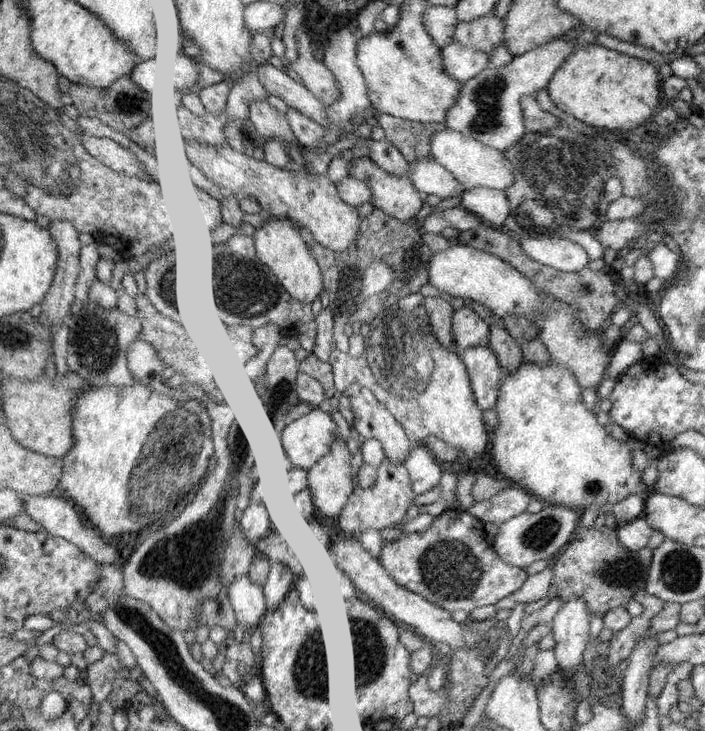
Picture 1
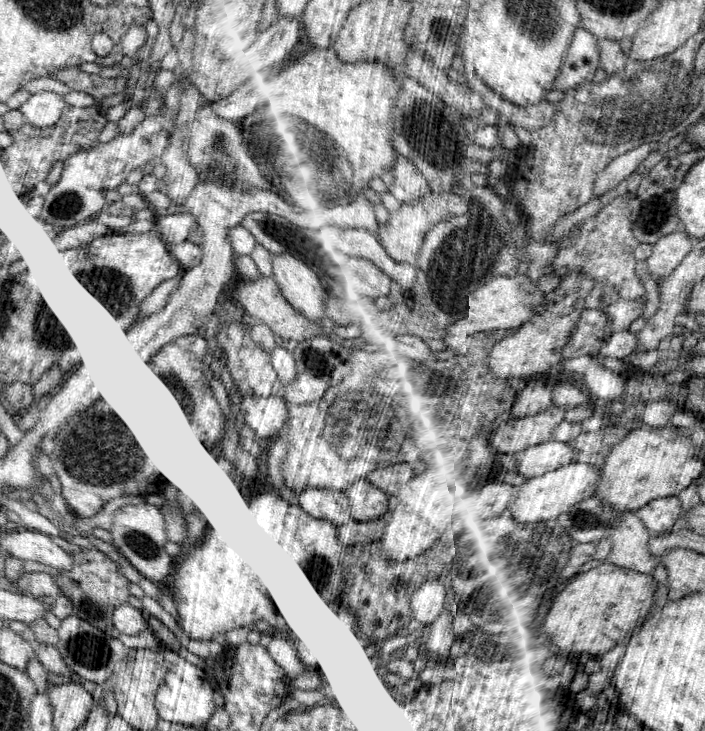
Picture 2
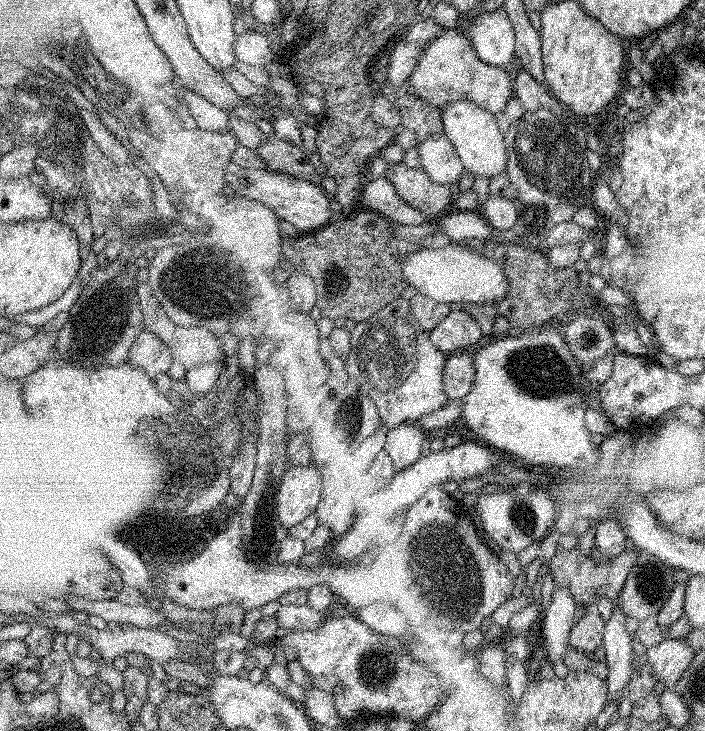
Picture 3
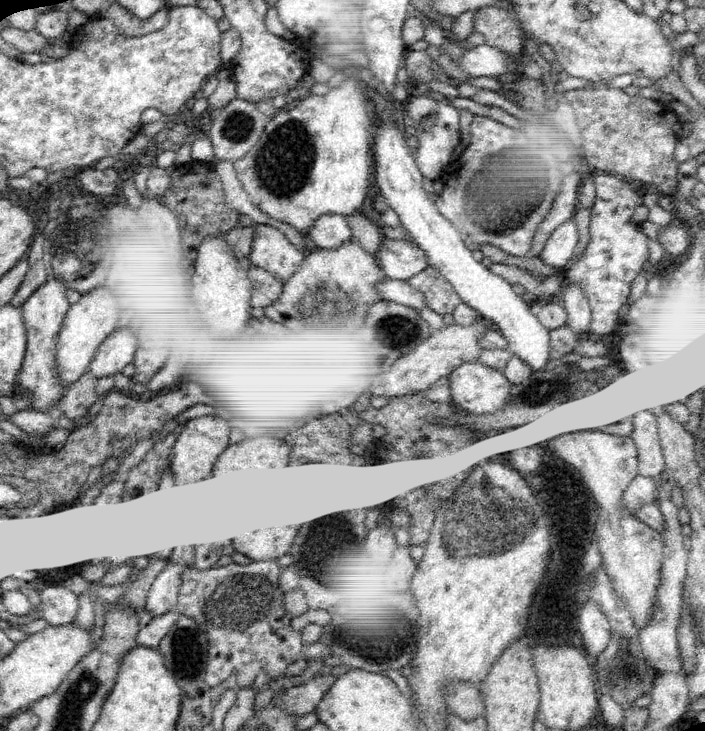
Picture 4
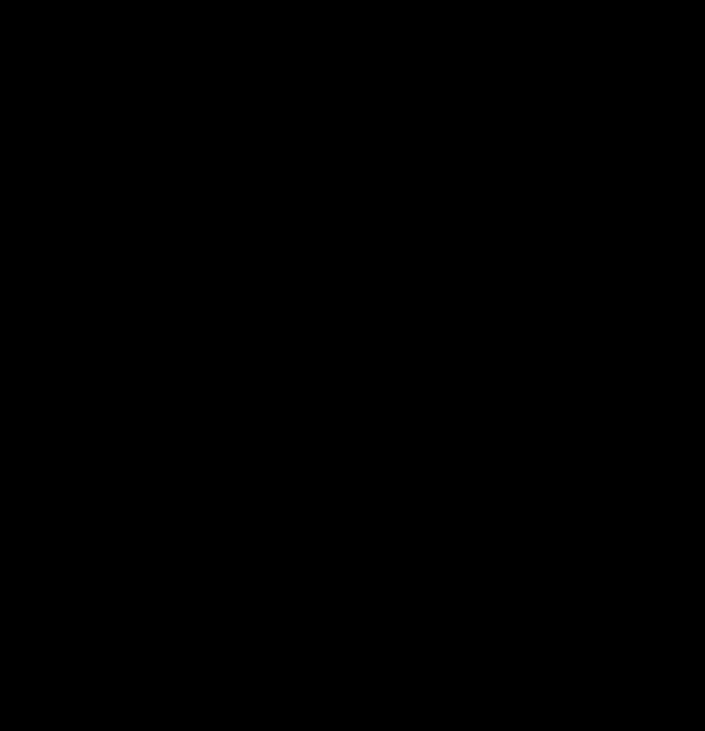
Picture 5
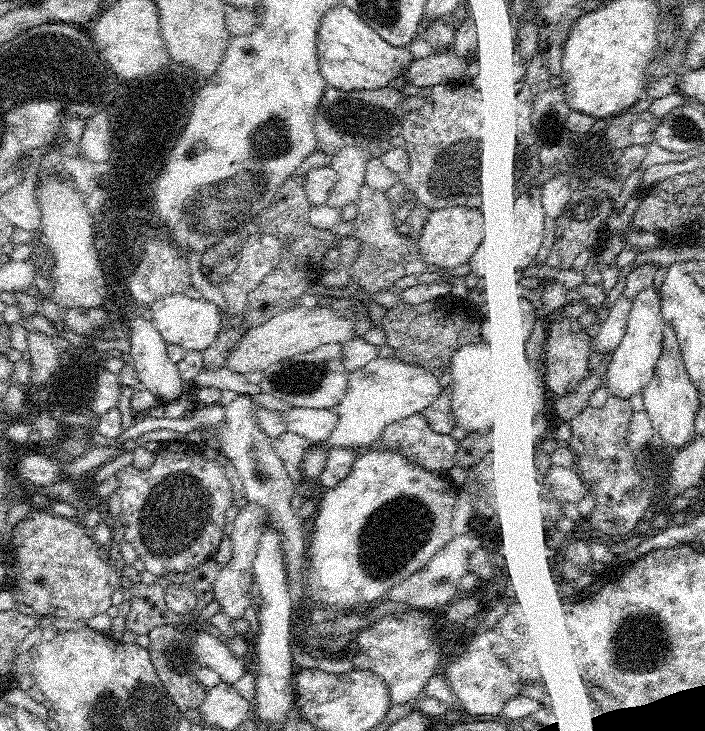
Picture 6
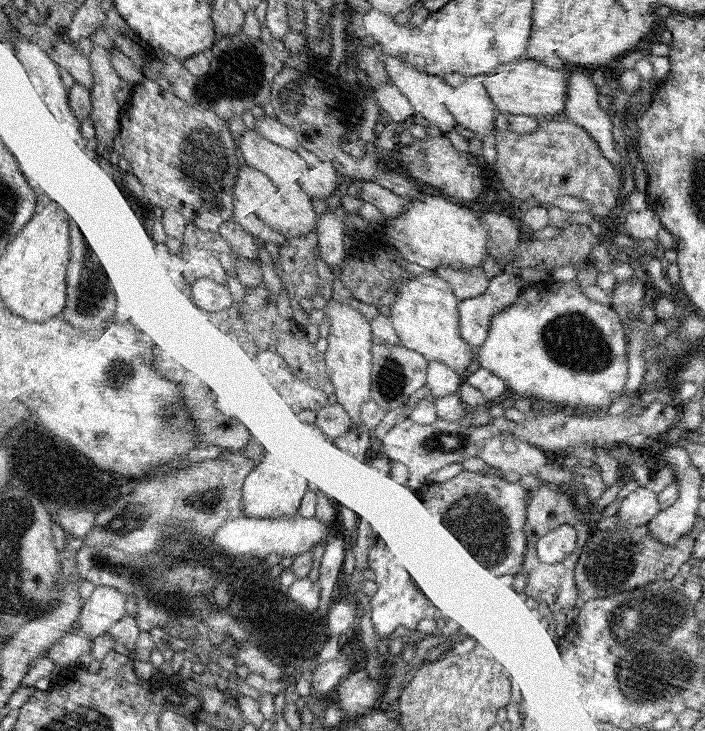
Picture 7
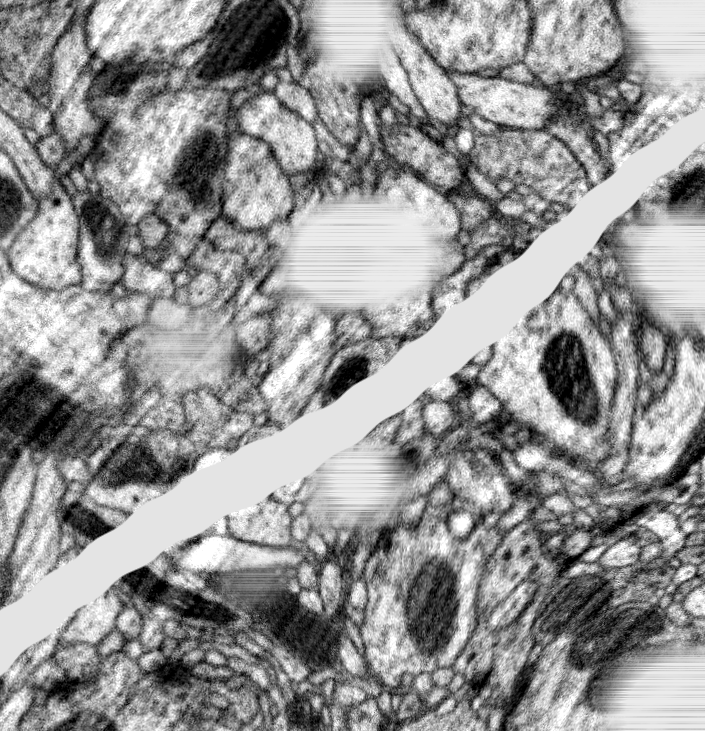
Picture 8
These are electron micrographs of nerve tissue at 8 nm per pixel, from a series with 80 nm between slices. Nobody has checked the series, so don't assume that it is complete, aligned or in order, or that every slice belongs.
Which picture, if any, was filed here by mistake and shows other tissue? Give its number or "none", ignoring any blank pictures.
none

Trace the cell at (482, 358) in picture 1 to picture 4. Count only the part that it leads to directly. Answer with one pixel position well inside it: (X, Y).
(331, 229)

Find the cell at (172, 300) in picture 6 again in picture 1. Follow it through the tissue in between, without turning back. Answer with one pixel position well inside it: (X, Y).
(310, 436)

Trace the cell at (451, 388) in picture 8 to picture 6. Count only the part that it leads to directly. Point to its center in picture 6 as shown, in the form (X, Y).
(316, 427)

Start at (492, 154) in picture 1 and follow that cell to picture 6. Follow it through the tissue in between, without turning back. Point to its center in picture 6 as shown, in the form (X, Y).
(631, 367)

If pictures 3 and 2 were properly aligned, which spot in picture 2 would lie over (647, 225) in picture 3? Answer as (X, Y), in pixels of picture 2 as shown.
(436, 700)

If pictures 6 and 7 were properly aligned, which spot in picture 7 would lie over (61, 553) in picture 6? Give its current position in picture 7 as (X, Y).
(439, 692)

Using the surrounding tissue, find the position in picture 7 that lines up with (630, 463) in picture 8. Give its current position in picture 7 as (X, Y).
(640, 388)

